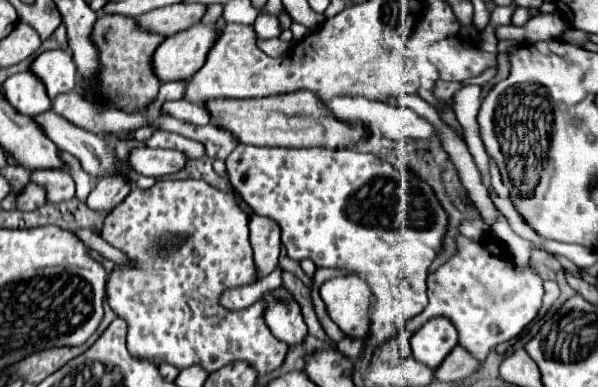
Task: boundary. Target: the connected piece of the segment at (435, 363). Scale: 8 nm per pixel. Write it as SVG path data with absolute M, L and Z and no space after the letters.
M433 317L425 323L413 337L413 357L433 369L437 369L443 359L457 345L457 329L445 317Z

